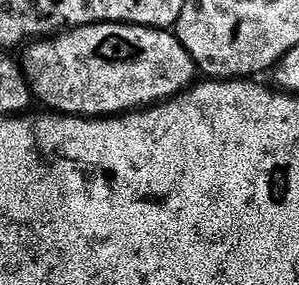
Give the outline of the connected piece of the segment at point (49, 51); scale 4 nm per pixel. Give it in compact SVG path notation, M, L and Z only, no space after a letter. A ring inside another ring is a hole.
M83 25L79 29L36 39L23 51L21 68L27 84L31 86L32 98L43 104L40 106L68 117L113 117L154 107L160 101L169 101L183 90L190 89L197 77L195 60L189 51L185 51L174 32L146 29L144 25Z

